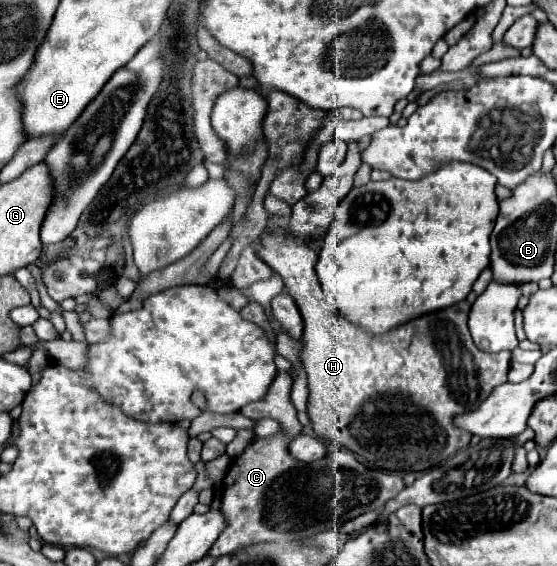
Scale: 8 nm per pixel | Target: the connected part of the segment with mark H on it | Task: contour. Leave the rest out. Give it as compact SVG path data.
M284 230L268 234L260 240L260 258L282 276L288 294L296 300L304 318L304 352L302 362L308 374L308 416L312 420L314 434L334 444L336 448L348 448L364 460L372 462L380 470L396 472L422 472L438 466L458 450L466 448L472 440L470 434L454 426L458 414L476 410L478 404L488 398L494 386L506 382L510 370L510 352L488 354L472 344L466 318L470 304L466 300L420 316L404 326L390 330L384 336L370 336L342 318L340 312L328 312L326 296L316 276L316 242L304 242L286 236Z

